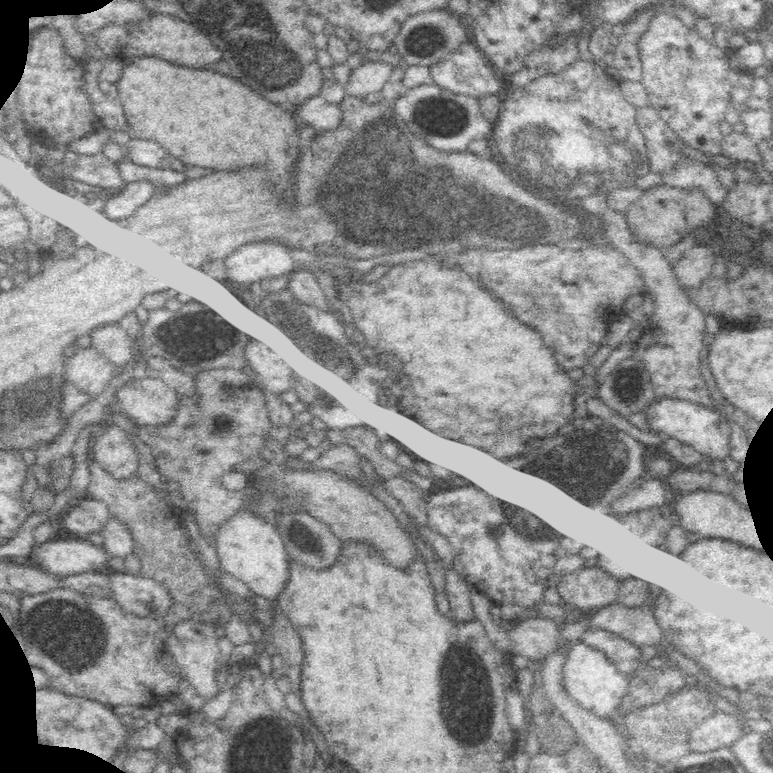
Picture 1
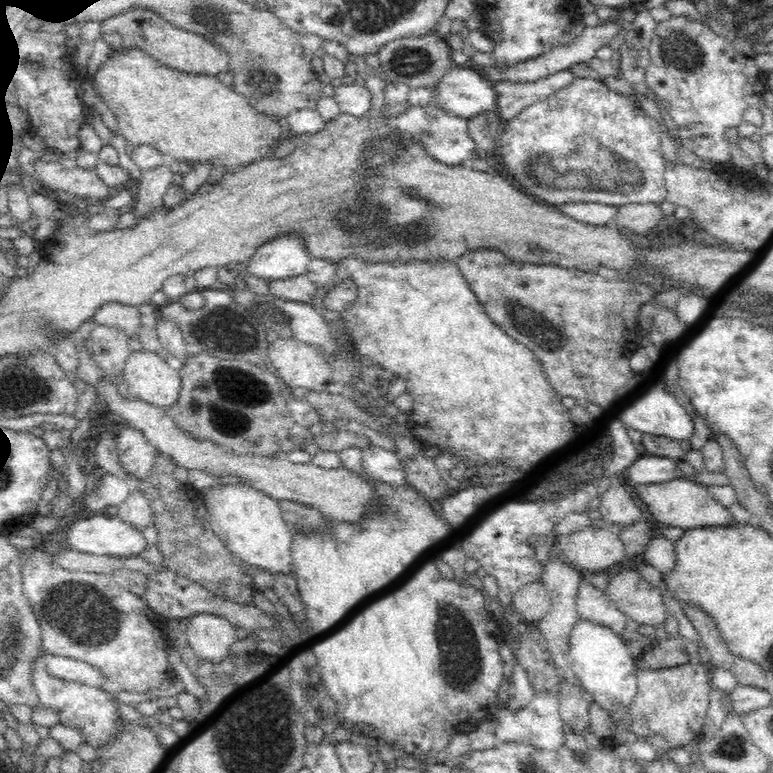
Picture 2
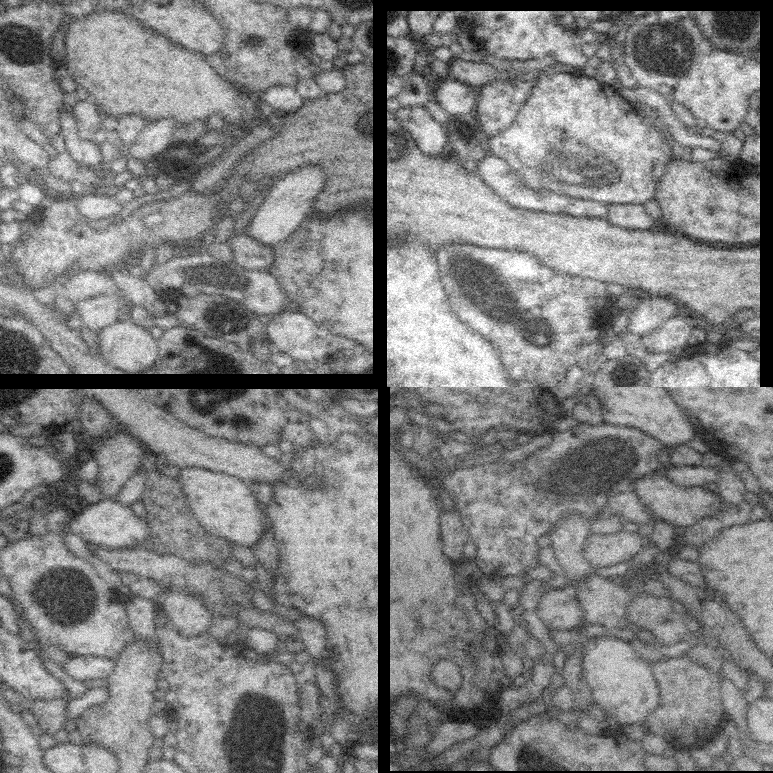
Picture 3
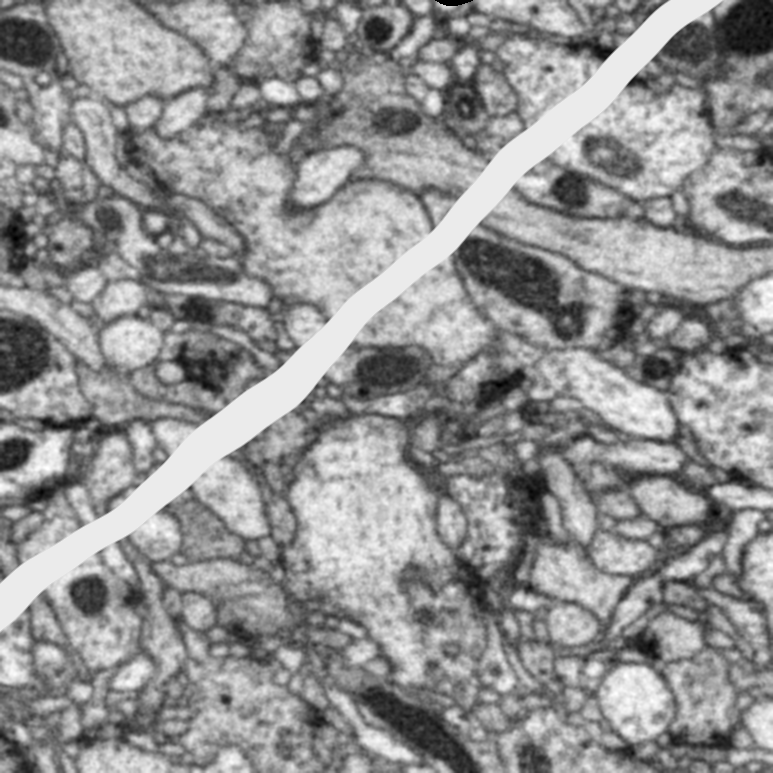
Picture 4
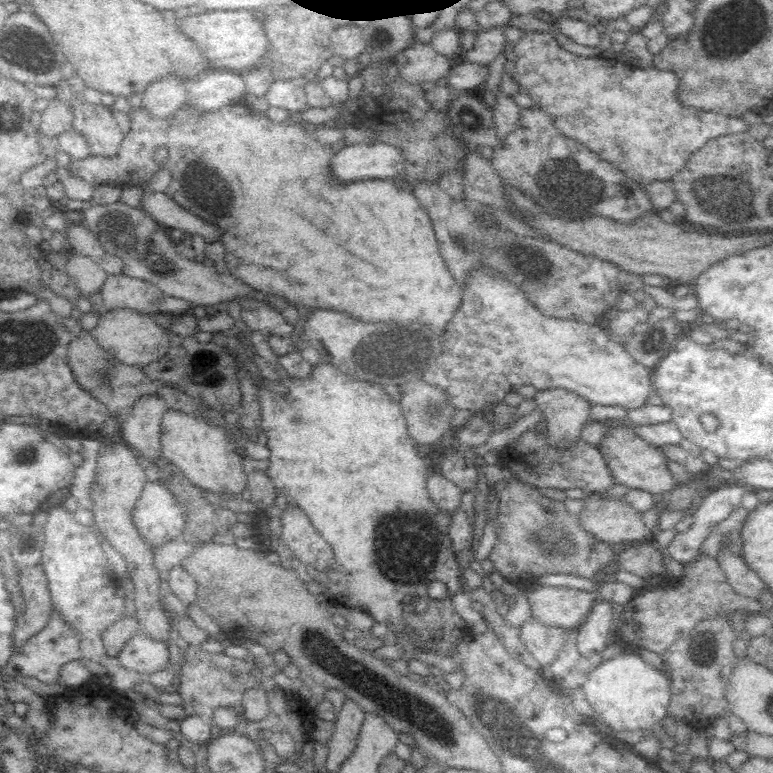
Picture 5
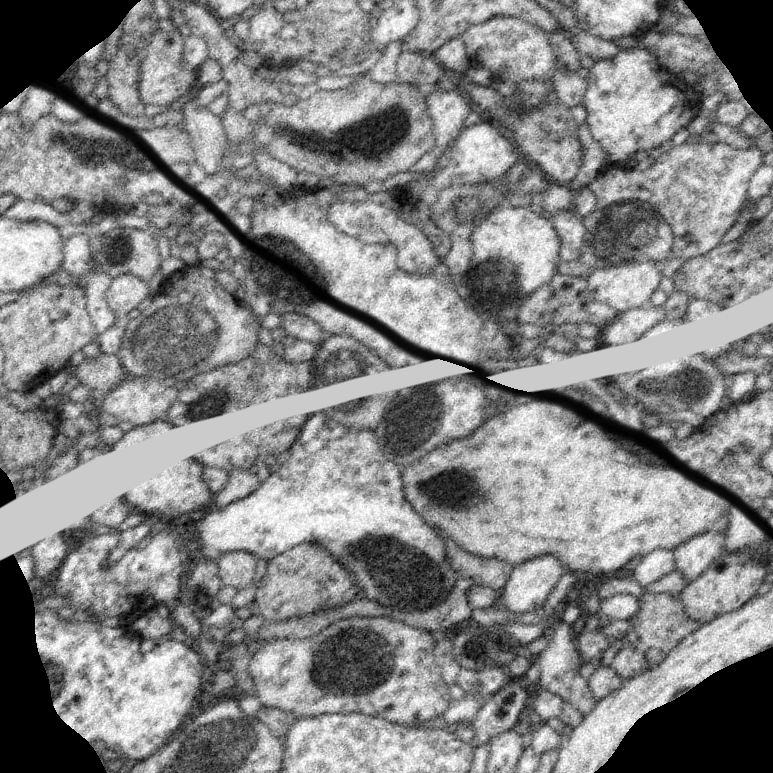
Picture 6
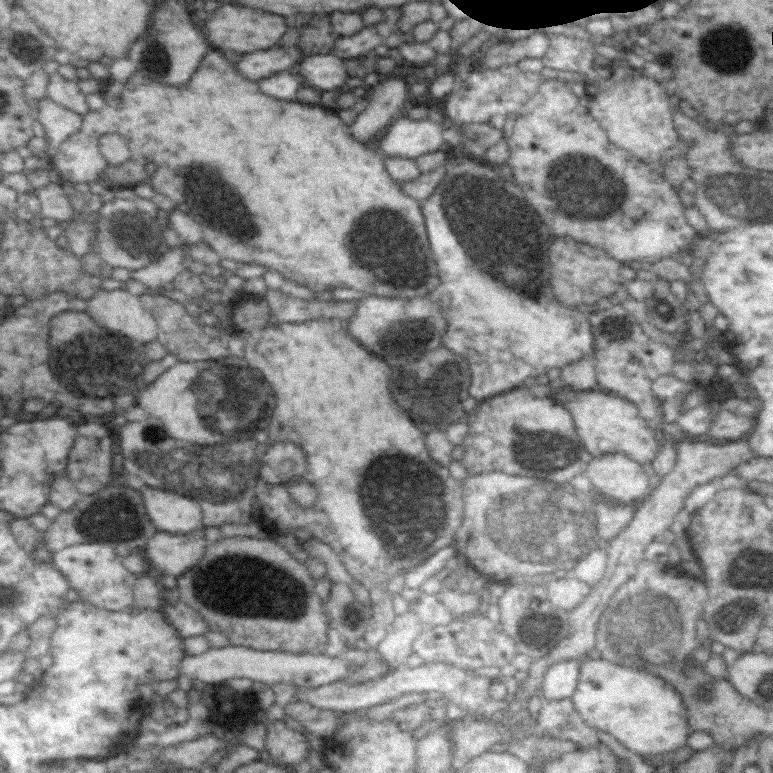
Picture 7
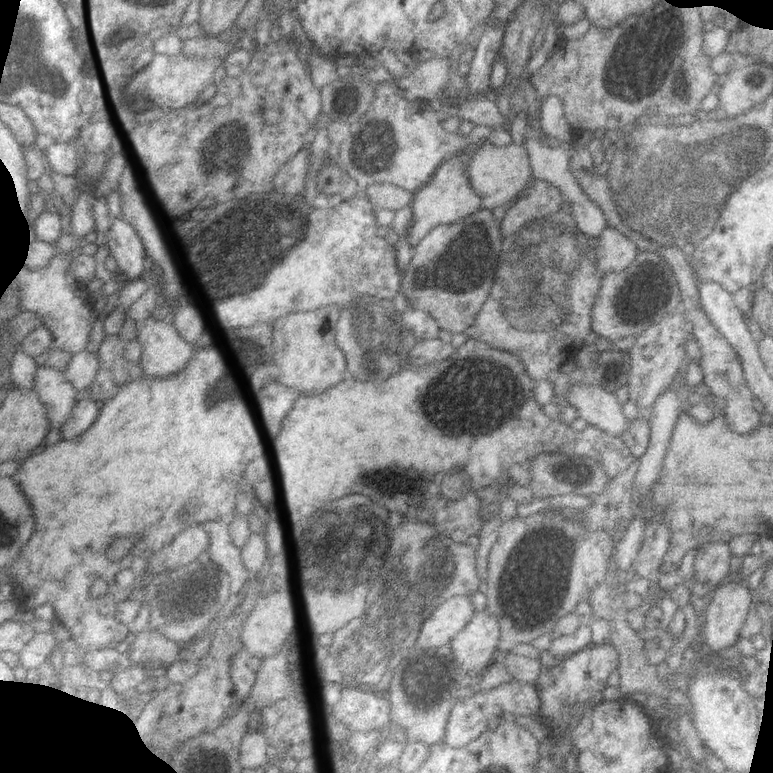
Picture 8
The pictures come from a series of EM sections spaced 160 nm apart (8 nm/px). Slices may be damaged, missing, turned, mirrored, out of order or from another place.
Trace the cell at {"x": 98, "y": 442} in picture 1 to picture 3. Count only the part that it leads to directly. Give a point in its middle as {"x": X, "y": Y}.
{"x": 119, "y": 456}

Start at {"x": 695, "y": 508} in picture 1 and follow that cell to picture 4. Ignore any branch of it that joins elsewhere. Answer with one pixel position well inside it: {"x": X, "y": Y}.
{"x": 667, "y": 501}

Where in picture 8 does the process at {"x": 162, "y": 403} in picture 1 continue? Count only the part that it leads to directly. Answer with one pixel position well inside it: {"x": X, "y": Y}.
{"x": 265, "y": 630}

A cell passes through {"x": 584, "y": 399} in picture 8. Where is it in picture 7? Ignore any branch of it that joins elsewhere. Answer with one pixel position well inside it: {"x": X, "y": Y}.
{"x": 393, "y": 652}

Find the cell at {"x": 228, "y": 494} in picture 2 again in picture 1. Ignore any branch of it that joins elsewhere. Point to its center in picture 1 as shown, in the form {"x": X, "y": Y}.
{"x": 254, "y": 554}

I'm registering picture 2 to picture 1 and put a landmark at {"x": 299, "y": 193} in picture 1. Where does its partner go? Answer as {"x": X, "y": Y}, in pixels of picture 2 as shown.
{"x": 296, "y": 210}

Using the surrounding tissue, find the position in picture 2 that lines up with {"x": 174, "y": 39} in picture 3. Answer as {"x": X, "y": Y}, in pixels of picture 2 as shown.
{"x": 190, "y": 54}

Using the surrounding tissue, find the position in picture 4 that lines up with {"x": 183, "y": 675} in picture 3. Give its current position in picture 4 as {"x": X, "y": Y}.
{"x": 199, "y": 681}

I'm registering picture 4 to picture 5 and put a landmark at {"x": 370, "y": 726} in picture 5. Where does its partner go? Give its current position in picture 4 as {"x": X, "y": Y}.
{"x": 379, "y": 737}

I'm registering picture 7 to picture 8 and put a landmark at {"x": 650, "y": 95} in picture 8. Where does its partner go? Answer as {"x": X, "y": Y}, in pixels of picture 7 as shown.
{"x": 732, "y": 582}

